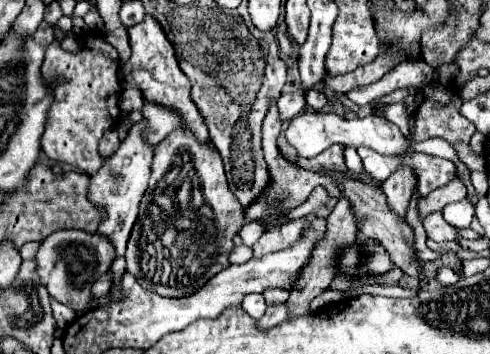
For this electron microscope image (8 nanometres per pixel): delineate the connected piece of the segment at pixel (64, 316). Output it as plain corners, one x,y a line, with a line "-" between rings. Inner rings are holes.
52,301
52,311
54,311
54,319
56,319
58,329
66,329
68,323
72,323
74,317
76,317
76,313
70,307
66,307
58,301

